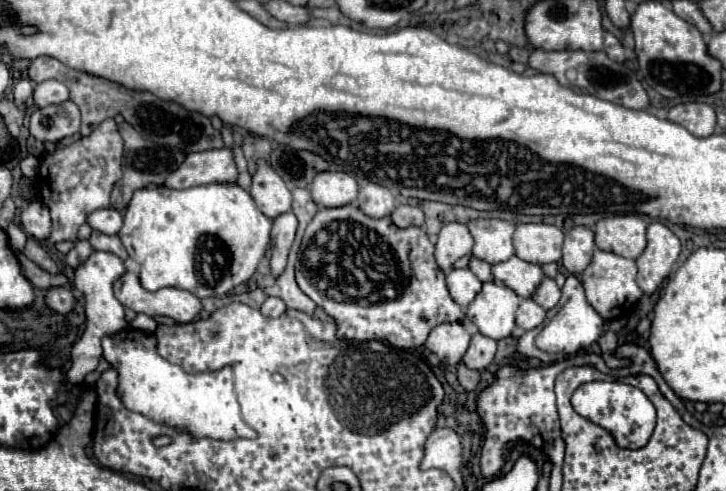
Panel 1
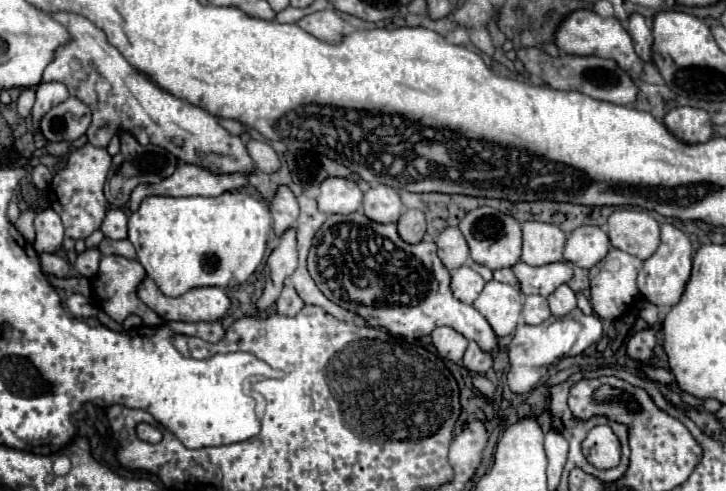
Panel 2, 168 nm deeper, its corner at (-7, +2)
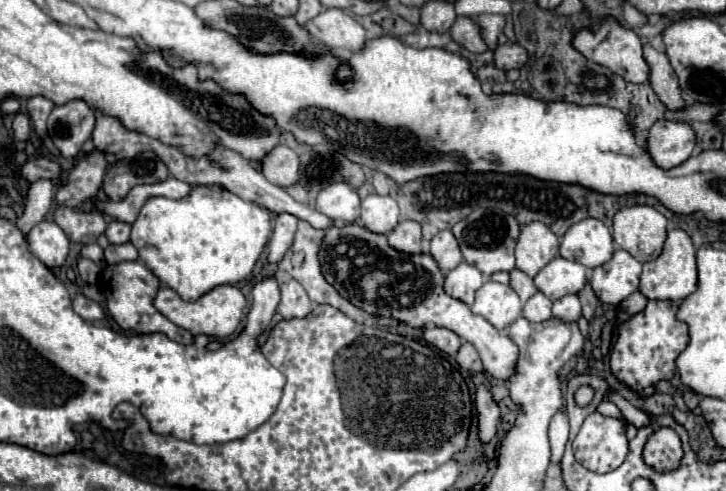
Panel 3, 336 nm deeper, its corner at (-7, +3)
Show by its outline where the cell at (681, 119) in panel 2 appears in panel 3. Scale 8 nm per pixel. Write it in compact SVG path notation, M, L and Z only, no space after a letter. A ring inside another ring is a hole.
M657 121L647 133L647 151L659 169L681 165L691 157L695 145L695 131L687 123Z

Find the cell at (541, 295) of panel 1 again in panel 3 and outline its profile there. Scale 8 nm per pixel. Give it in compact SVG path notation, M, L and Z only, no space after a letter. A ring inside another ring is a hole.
M567 295L563 299L553 301L553 317L563 321L579 321L581 317L581 303L577 295Z

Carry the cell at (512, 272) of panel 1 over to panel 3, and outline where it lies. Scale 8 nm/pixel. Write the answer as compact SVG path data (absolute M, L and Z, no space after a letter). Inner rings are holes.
M555 257L537 273L533 281L541 293L555 301L565 295L577 295L587 283L585 271L587 269L577 261Z

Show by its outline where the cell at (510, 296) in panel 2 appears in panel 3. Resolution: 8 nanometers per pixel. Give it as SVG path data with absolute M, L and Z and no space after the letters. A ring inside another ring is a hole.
M487 281L479 287L471 311L485 317L493 327L505 329L521 315L523 303L511 285Z

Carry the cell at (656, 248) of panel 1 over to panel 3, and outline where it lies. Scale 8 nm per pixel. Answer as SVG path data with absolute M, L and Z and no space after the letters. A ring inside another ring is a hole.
M671 229L667 241L663 245L663 253L643 265L641 285L639 291L647 299L661 299L661 301L681 301L697 289L697 265L695 265L695 247L691 237L681 229Z

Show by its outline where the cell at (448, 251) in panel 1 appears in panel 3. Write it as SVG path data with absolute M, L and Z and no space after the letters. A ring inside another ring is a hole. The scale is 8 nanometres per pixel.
M441 231L431 239L431 257L443 273L455 269L463 261L455 235L451 231Z

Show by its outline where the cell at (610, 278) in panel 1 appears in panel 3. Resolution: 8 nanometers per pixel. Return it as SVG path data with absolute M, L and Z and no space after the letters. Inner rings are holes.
M617 249L613 257L599 265L591 275L591 287L599 301L607 305L619 305L625 297L637 291L641 275L641 263L623 249Z

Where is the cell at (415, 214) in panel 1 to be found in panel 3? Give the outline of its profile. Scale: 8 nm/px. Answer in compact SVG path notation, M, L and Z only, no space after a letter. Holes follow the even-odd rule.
M401 221L387 239L389 245L401 253L421 253L421 225L415 221Z

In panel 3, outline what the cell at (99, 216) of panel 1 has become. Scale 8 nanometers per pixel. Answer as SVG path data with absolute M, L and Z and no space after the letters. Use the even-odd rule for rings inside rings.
M111 221L105 235L111 243L127 243L129 235L131 235L131 225L121 223L121 221Z

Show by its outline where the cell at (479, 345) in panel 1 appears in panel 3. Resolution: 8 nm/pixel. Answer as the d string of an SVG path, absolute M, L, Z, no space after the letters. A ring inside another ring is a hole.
M463 343L459 353L457 353L457 363L467 369L467 371L475 371L475 373L481 373L483 371L483 365L481 365L481 359L479 359L479 353L477 349L471 345L471 343Z

